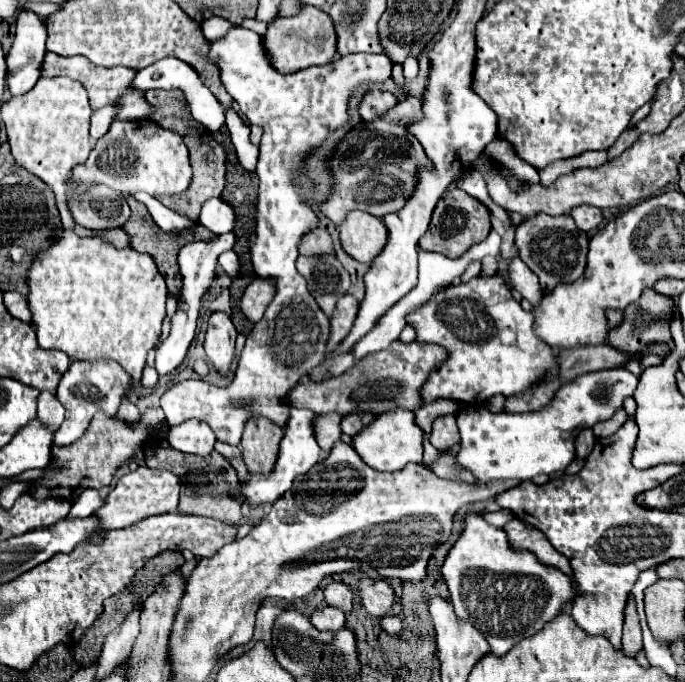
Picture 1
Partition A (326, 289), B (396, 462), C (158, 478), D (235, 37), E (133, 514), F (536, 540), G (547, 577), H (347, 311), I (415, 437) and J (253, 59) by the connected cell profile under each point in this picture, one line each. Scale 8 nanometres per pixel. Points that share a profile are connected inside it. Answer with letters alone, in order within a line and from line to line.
A
B I
C E
D J
F
G
H

